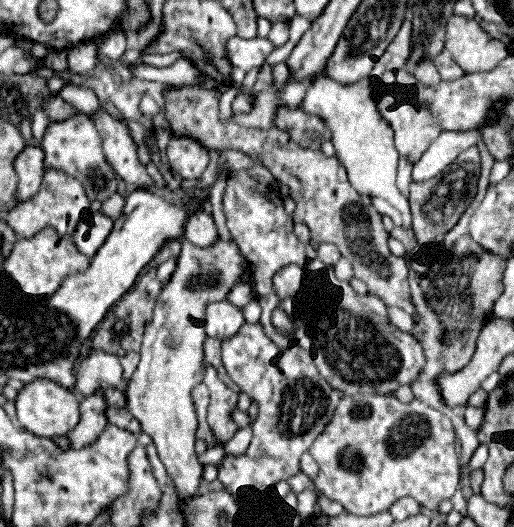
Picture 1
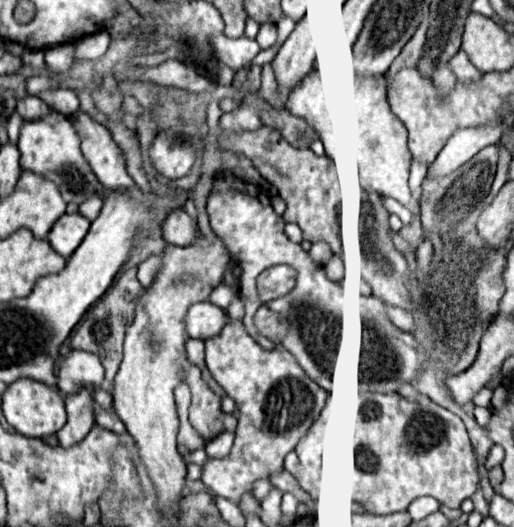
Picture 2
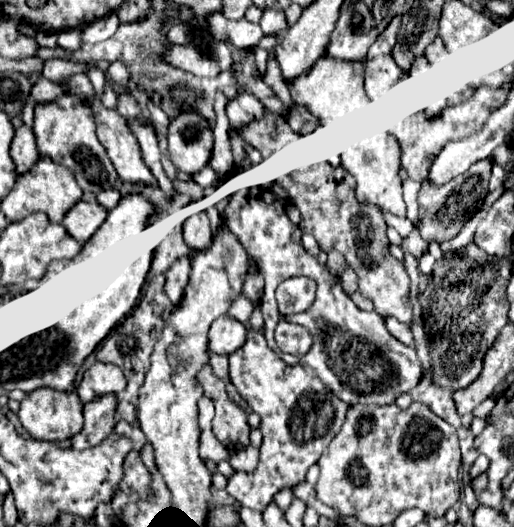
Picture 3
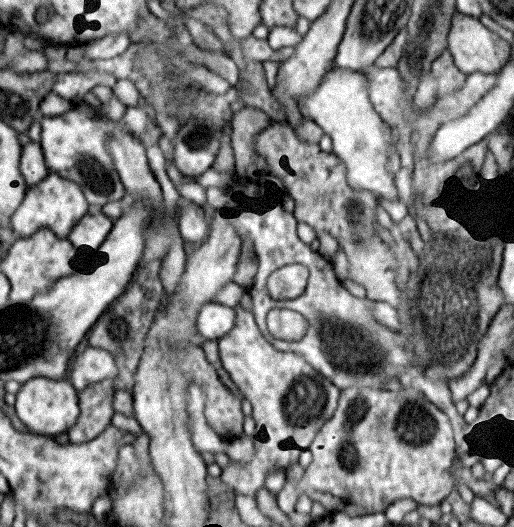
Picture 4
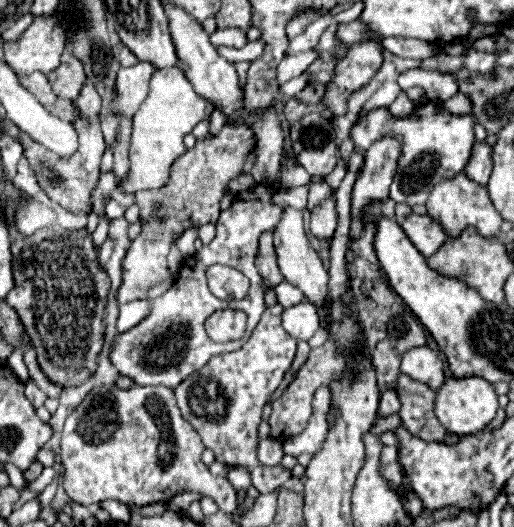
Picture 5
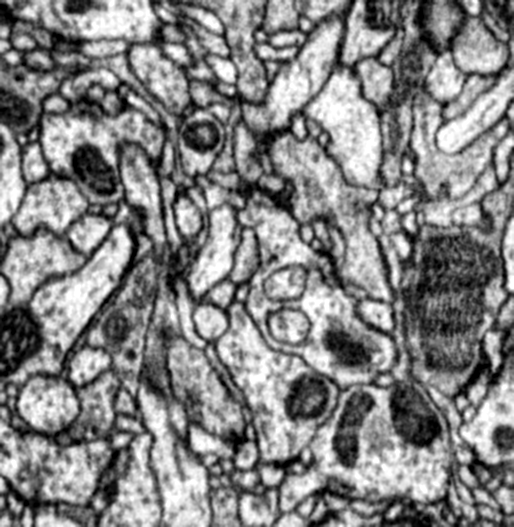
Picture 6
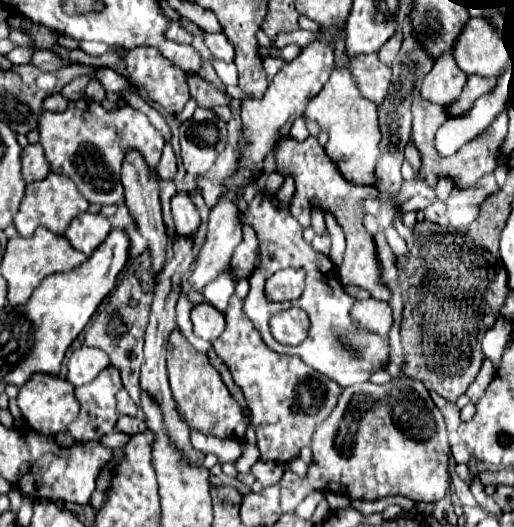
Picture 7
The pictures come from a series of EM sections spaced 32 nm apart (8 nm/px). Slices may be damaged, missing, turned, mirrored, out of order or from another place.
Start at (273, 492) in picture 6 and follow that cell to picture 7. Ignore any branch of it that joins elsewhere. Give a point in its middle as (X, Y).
(264, 510)

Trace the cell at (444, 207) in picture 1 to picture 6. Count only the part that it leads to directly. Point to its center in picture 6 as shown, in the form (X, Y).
(445, 177)

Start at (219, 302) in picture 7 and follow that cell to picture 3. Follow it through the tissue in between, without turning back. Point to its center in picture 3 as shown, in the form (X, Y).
(243, 311)

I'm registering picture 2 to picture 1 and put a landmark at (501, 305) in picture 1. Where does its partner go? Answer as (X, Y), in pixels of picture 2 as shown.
(504, 305)

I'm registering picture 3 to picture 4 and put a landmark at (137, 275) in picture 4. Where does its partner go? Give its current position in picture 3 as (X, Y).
(144, 288)

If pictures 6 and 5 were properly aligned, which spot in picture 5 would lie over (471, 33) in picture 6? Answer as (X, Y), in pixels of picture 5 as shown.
(42, 33)

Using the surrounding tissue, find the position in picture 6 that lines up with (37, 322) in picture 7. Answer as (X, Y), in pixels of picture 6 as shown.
(37, 322)

